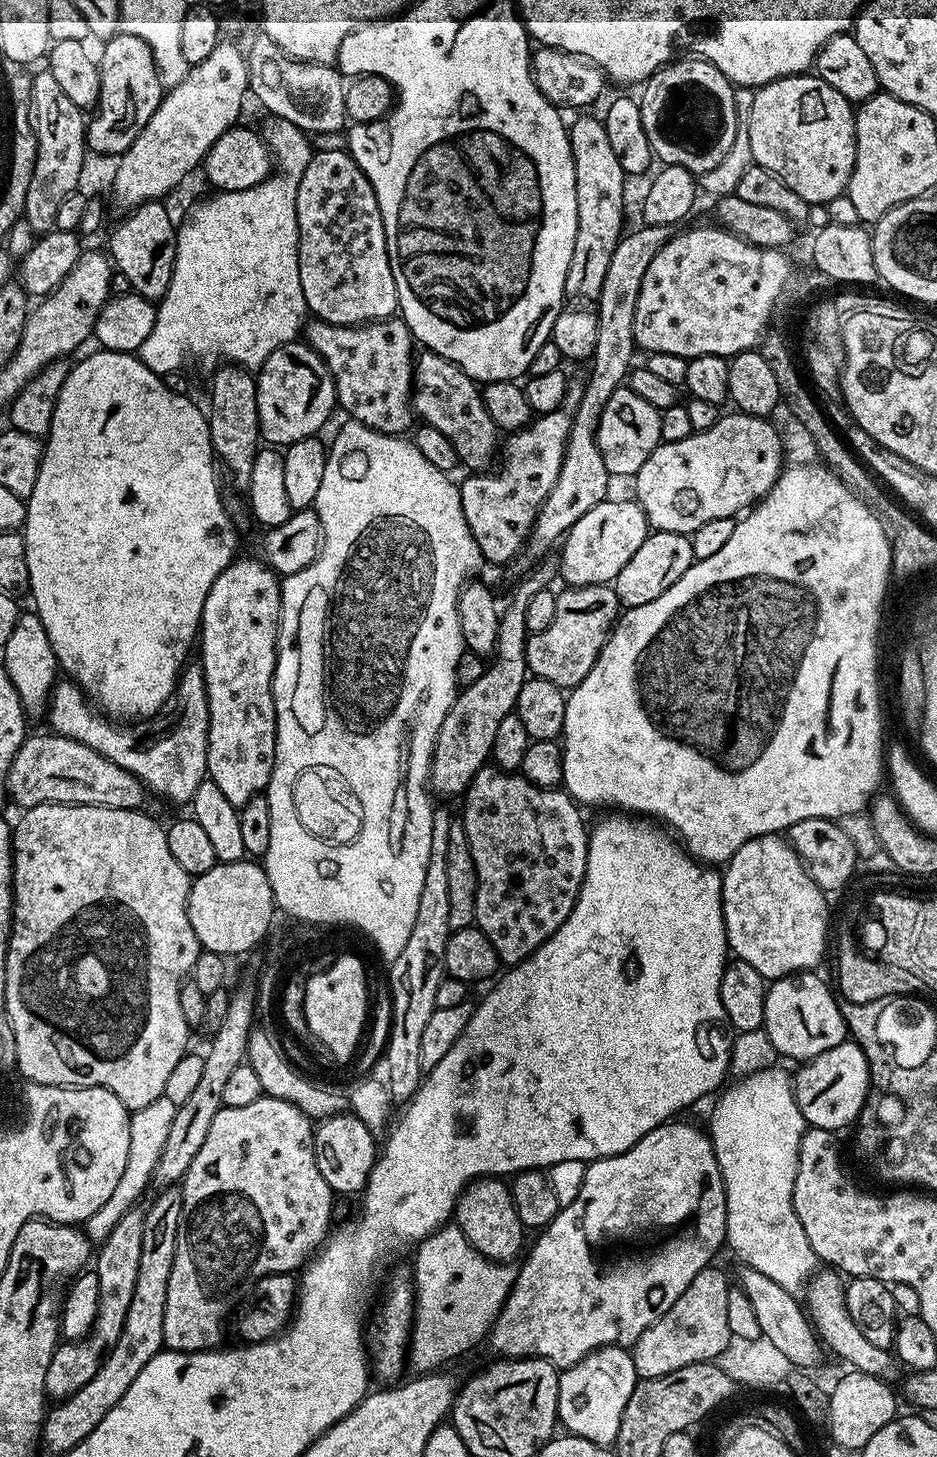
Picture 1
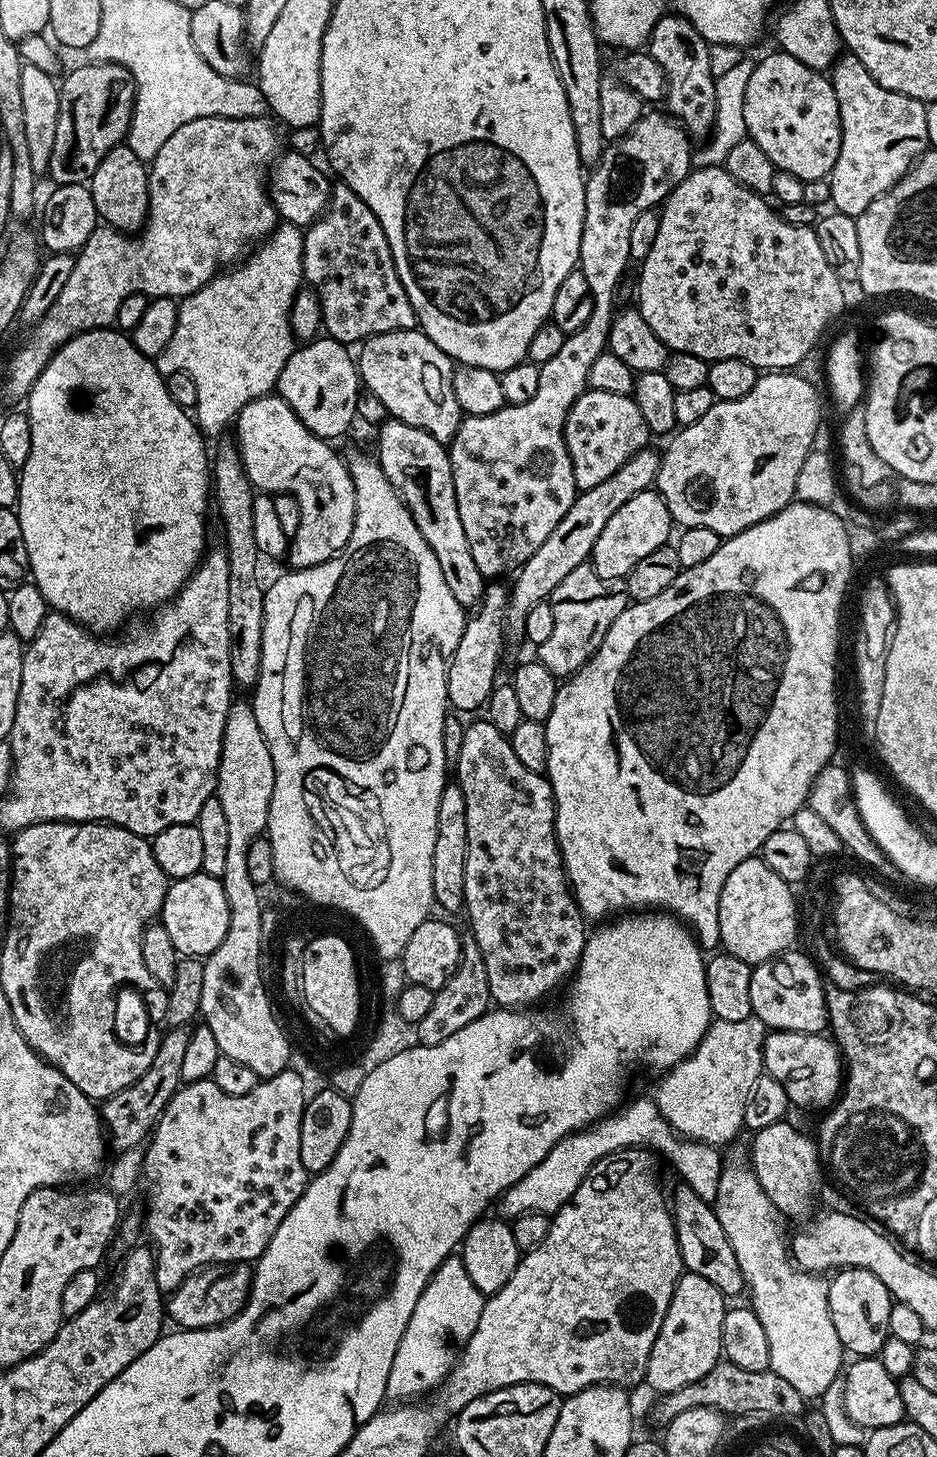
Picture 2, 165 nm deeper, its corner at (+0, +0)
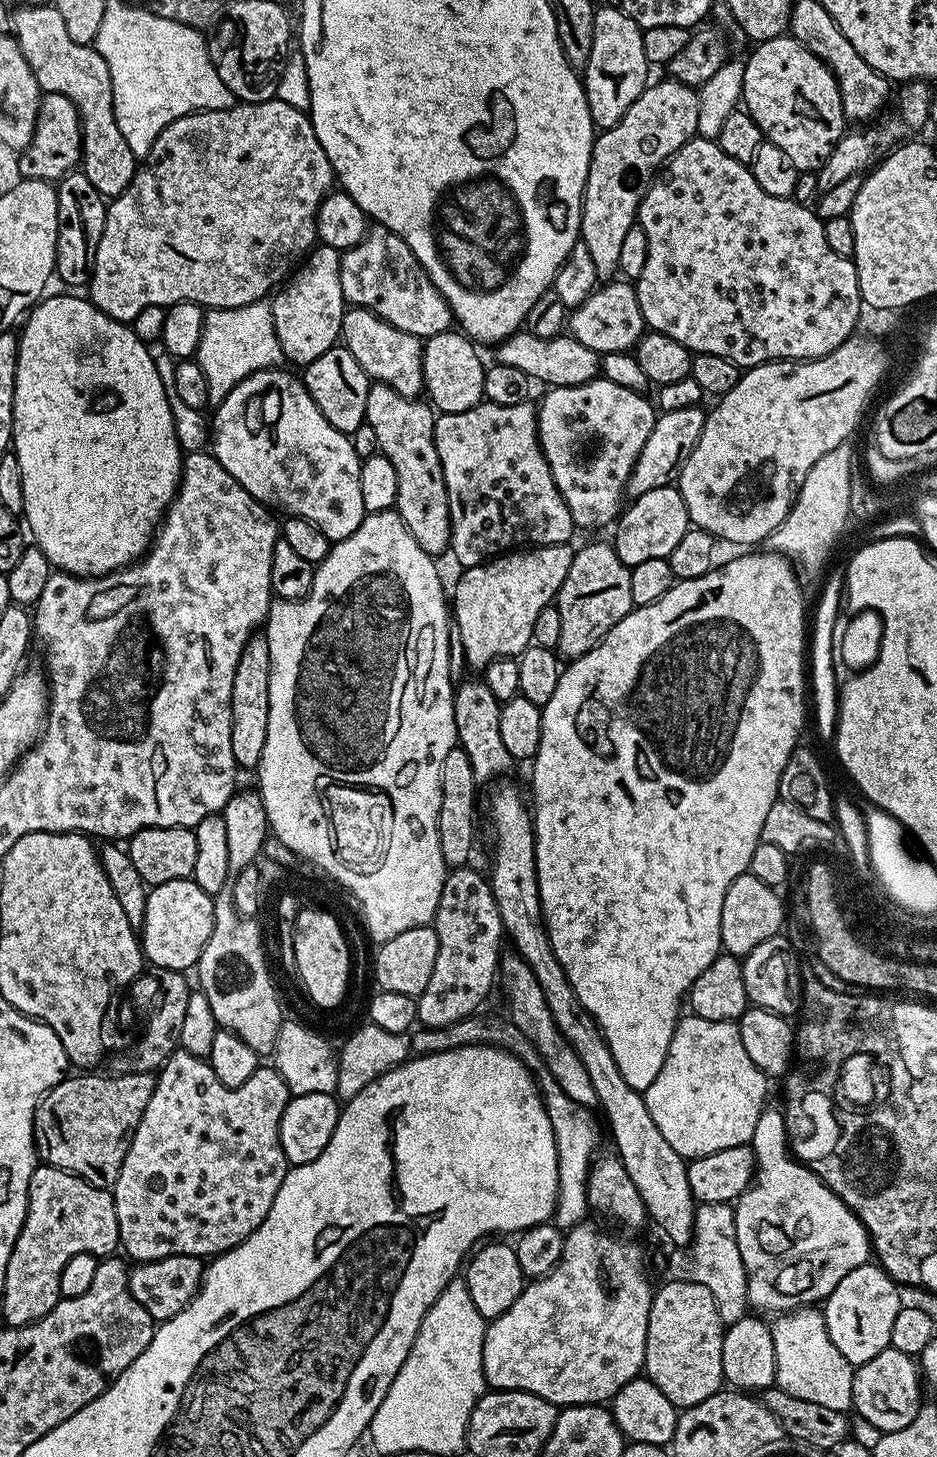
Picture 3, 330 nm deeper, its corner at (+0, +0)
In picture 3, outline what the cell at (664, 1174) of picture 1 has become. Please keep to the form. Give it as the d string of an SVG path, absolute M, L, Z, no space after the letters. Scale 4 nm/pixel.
M591 1222L576 1224L567 1229L562 1258L554 1266L552 1272L544 1276L537 1276L531 1282L525 1283L523 1290L518 1294L514 1306L506 1310L497 1320L491 1321L484 1330L484 1345L482 1346L482 1366L487 1387L492 1390L507 1390L510 1392L529 1392L538 1394L538 1398L546 1398L557 1406L571 1406L573 1404L603 1405L611 1401L613 1396L622 1390L632 1380L637 1379L644 1372L646 1358L646 1330L650 1322L650 1306L654 1295L654 1284L648 1281L648 1272L644 1269L644 1252L632 1240L619 1240L600 1228L595 1228Z

